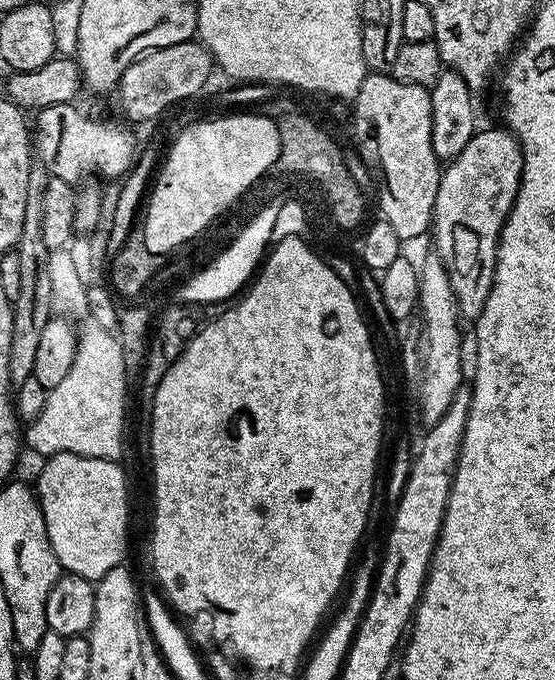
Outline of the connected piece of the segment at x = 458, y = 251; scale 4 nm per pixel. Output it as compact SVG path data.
M481 127L470 138L470 142L466 142L466 150L447 161L440 174L438 198L434 202L430 229L431 236L436 238L434 252L444 264L446 274L450 278L450 286L456 295L461 317L468 322L475 321L476 317L482 314L482 306L486 306L486 298L490 298L502 226L514 206L522 178L524 155L520 144L516 141L515 134L507 127L499 127Z

